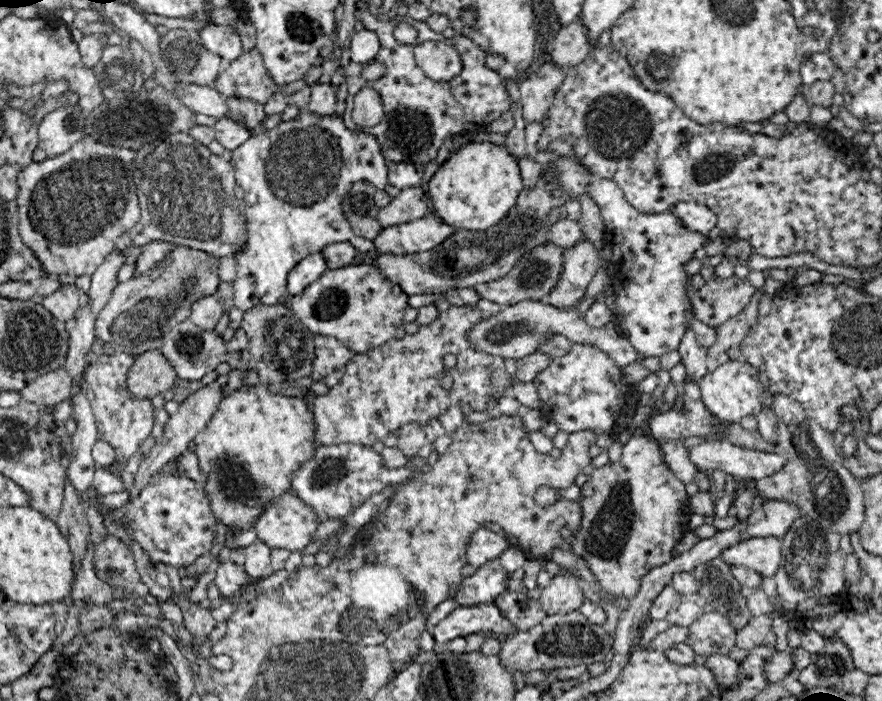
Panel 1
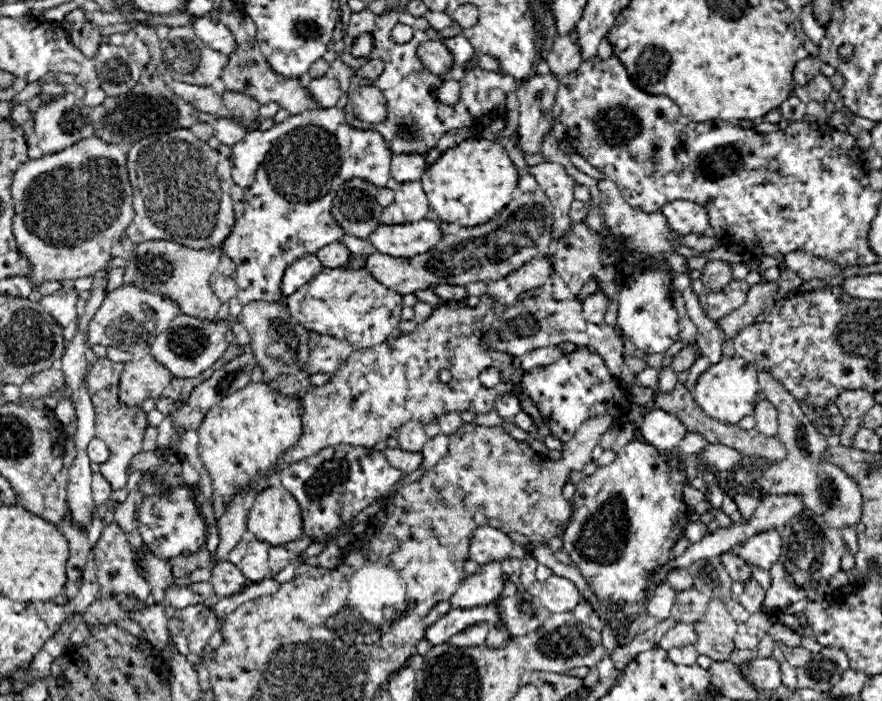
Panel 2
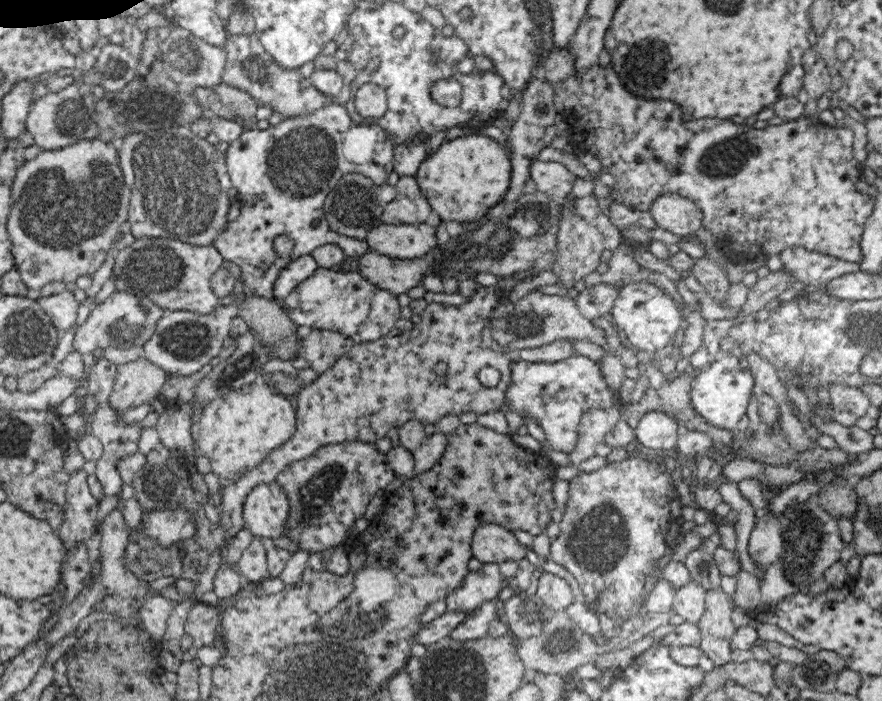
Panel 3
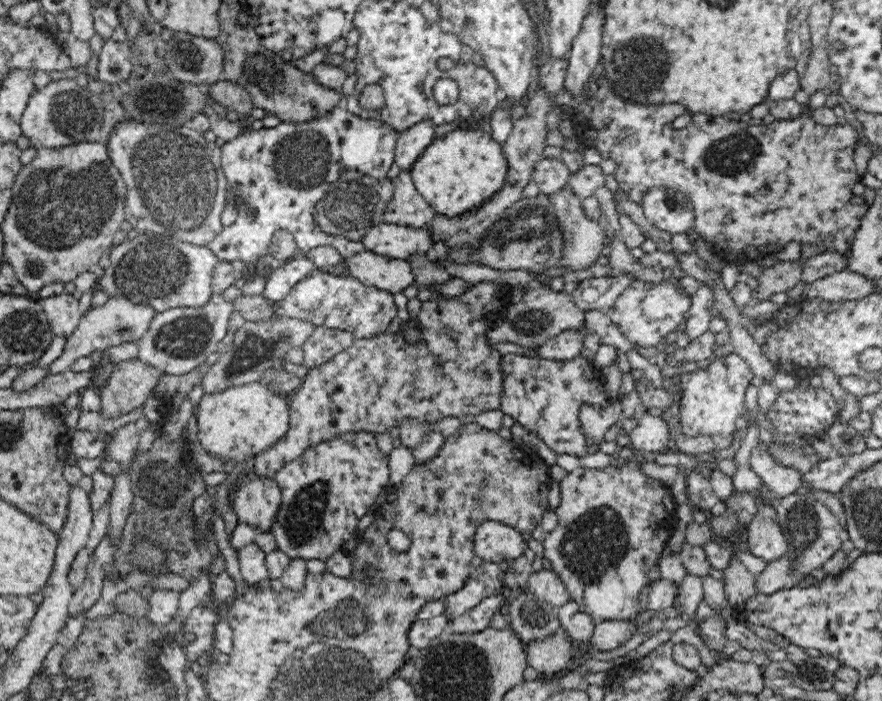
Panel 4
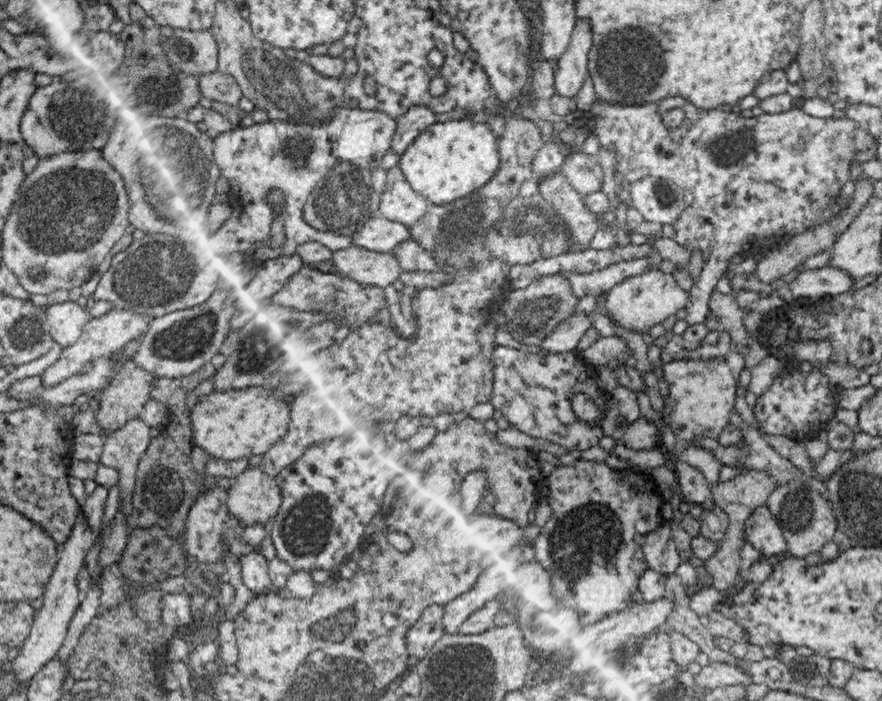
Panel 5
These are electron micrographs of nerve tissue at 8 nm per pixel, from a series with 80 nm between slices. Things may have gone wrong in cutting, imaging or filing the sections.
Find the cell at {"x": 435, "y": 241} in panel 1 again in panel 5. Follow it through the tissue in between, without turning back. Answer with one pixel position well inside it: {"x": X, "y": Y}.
{"x": 378, "y": 235}

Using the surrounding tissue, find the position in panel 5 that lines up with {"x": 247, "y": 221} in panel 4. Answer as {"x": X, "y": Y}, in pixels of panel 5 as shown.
{"x": 242, "y": 216}

